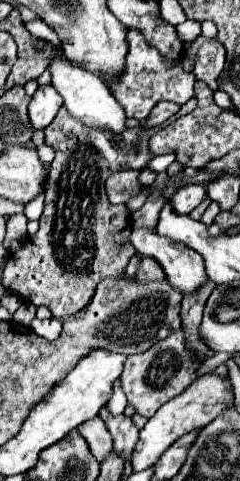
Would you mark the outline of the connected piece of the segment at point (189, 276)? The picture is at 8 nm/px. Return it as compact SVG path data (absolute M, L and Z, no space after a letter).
M132 230L130 240L138 254L152 256L160 262L168 282L180 294L196 294L200 286L210 282L204 270L204 258L200 258L196 250L168 238L160 238L156 230Z

